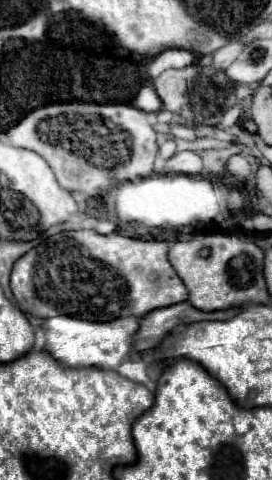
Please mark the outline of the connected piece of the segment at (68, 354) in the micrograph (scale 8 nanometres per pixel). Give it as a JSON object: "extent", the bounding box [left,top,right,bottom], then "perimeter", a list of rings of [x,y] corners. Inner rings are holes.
{"extent":[42,316,140,370],"perimeter":[[[54,316],[48,318],[42,326],[46,334],[46,350],[66,366],[98,366],[106,370],[116,370],[132,350],[140,320],[140,316],[128,316],[112,322],[88,322],[72,316]]]}

